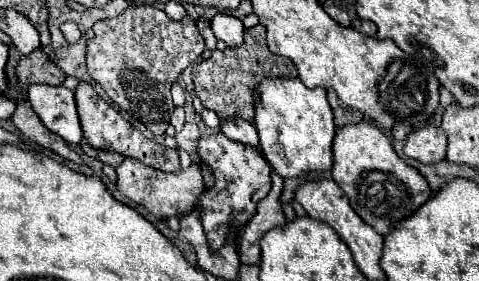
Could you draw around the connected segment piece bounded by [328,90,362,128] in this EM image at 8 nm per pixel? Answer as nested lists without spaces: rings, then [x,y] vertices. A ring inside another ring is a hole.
[[[328,90],[328,102],[330,102],[330,108],[332,108],[332,112],[334,112],[334,124],[336,124],[338,128],[340,128],[340,126],[346,126],[346,124],[350,124],[350,122],[360,122],[360,120],[362,120],[362,112],[344,106],[344,104],[338,100],[338,96],[336,96],[334,90]]]

